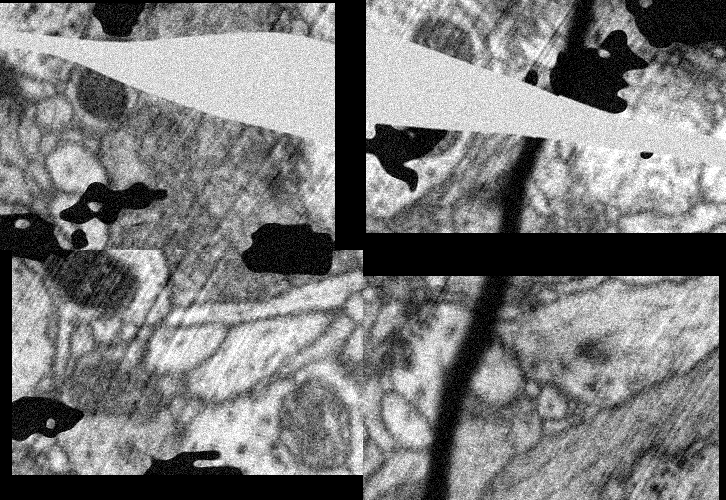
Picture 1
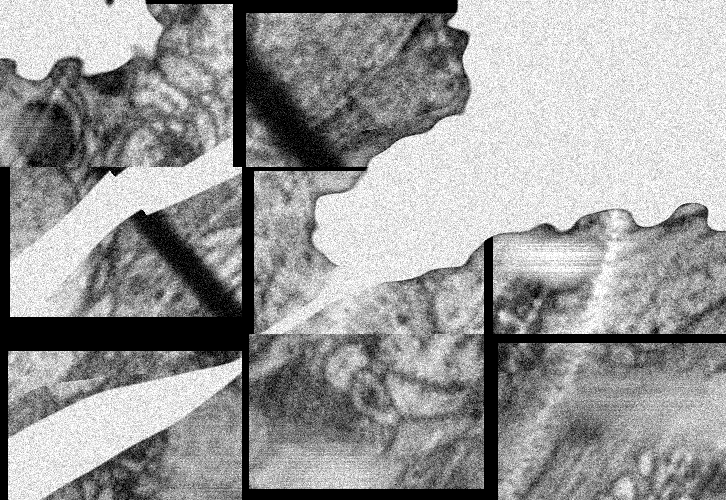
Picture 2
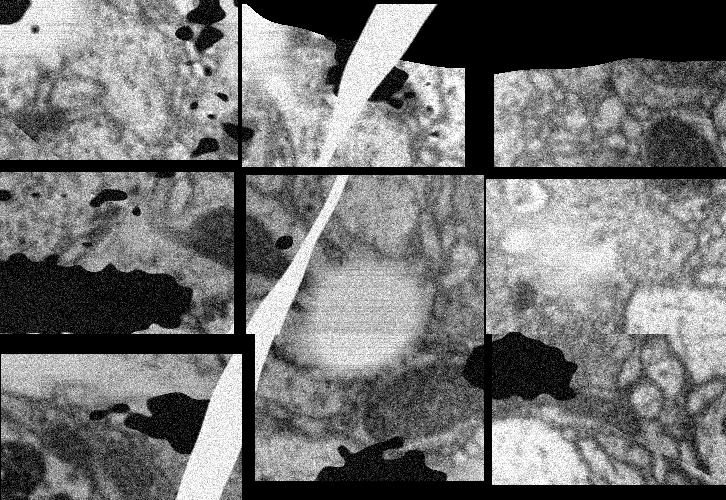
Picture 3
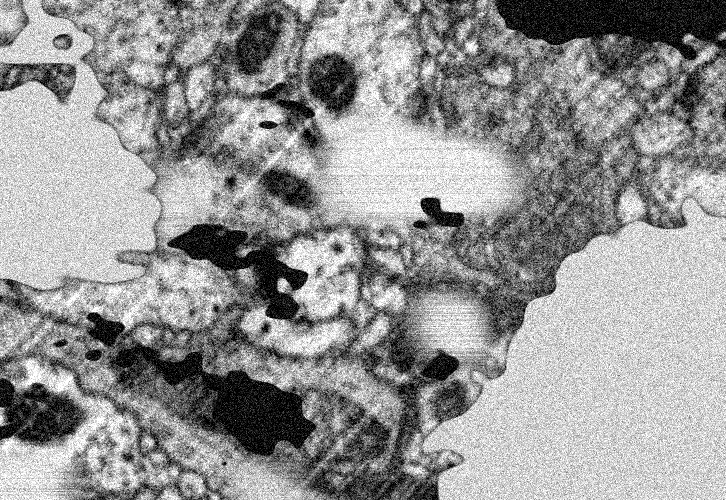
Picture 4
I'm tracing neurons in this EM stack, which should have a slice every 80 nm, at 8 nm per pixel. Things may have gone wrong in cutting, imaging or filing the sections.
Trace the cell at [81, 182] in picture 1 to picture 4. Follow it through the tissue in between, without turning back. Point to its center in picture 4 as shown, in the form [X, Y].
[662, 133]

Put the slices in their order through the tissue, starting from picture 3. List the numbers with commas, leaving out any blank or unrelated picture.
3, 4, 2, 1

